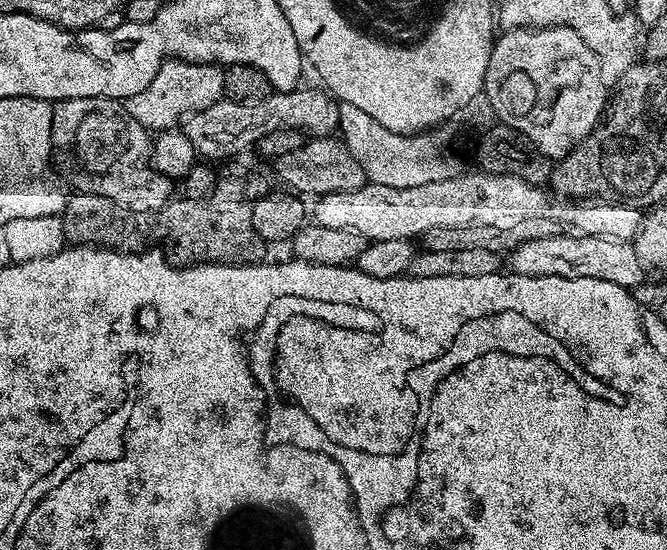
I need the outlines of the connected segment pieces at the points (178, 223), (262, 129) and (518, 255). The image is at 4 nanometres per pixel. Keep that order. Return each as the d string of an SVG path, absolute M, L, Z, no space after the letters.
M76 192L69 195L68 205L62 213L64 235L73 245L108 248L111 252L135 252L137 254L149 250L164 253L165 260L173 266L190 264L263 264L269 245L254 230L251 203L238 205L220 205L202 200L185 200L173 198L163 208L153 212L130 210L118 202L105 196Z
M297 87L291 92L273 91L262 102L249 104L239 104L227 98L219 100L206 110L191 113L183 121L182 130L186 138L190 138L197 157L208 162L224 162L229 158L239 157L239 152L251 149L270 130L296 128L308 138L331 137L340 126L337 101L319 87L304 87Z
M579 234L534 238L522 242L506 256L506 268L513 276L557 276L558 278L602 278L629 290L643 282L646 270L638 262L631 243Z

